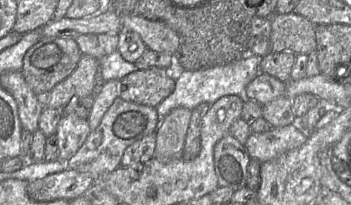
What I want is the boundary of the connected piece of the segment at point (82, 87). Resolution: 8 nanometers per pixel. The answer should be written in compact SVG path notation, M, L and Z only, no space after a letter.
M81 55L73 73L57 84L49 93L48 108L62 110L71 100L94 95L100 62L89 55Z

